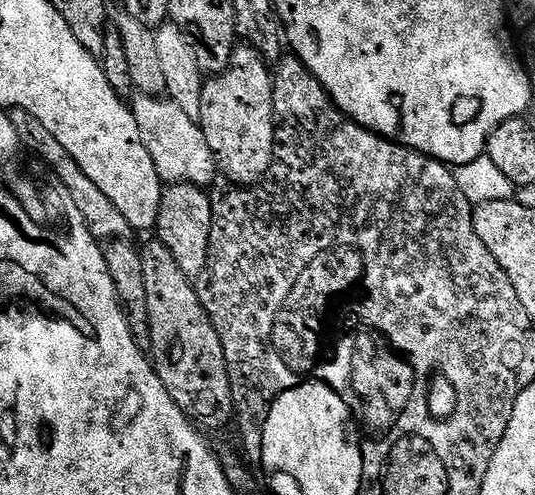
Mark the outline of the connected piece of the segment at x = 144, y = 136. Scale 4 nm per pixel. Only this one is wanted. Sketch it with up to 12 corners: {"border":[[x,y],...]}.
{"border":[[165,97],[131,103],[162,184],[215,175],[194,116]]}

